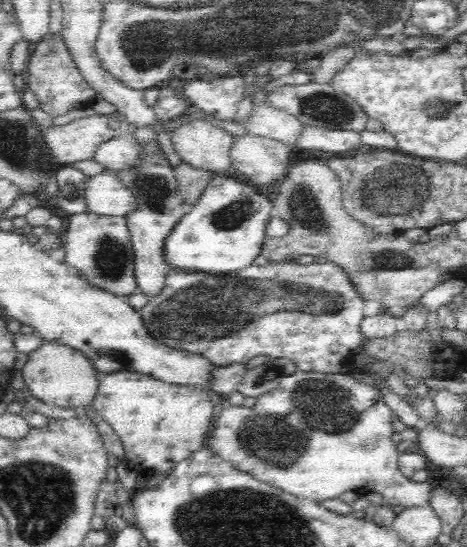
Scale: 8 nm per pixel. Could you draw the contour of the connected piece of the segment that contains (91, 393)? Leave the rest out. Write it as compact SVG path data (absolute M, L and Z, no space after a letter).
M42 340L41 345L26 355L28 359L21 368L23 382L35 397L47 405L65 409L81 410L93 404L103 375L81 350Z

